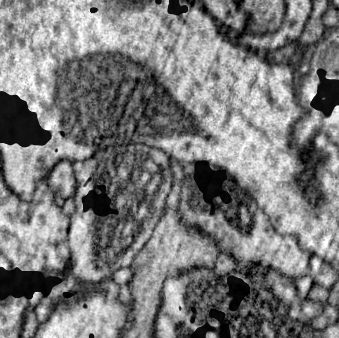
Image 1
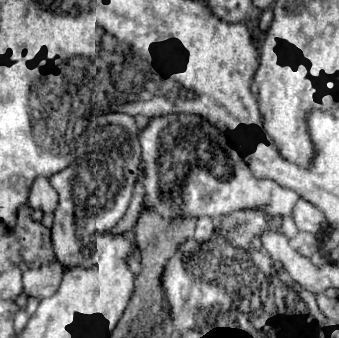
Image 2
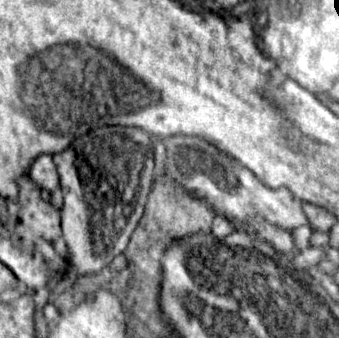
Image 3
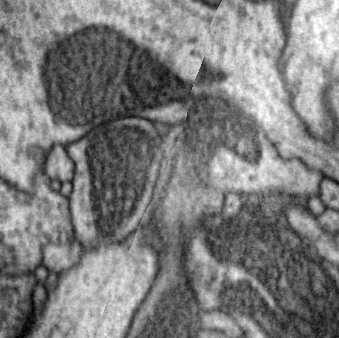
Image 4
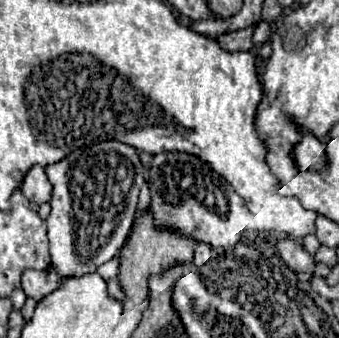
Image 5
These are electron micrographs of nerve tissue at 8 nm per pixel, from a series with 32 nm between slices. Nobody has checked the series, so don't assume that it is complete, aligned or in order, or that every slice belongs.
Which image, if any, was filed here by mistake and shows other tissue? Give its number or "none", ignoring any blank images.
none

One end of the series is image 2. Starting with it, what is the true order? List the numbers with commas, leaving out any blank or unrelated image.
2, 4, 5, 1, 3

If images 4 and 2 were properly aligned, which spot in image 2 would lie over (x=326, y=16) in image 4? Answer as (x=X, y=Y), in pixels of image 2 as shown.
(x=300, y=39)

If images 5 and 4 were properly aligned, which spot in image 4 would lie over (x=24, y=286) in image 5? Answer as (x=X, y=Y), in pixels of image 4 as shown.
(x=48, y=263)

